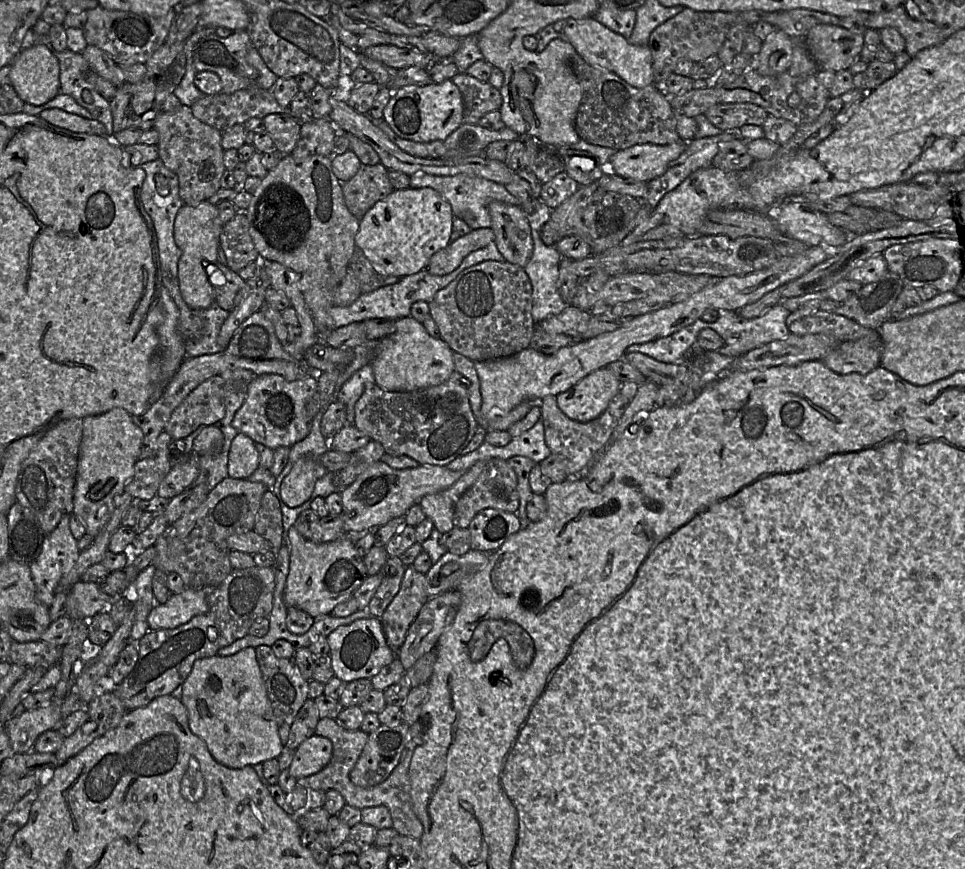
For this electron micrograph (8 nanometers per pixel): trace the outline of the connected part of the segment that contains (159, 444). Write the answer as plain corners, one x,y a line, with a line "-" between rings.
162,431
150,455
137,460
134,475
125,486
125,492
135,500
150,500
157,494
161,481
172,468
169,460
172,440
167,432

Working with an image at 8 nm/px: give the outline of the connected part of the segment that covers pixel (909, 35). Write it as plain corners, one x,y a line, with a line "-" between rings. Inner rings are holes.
903,6
889,11
867,13
866,29
881,30
893,27
905,39
905,51
913,58
920,51
937,46
945,41
940,28
929,21
912,19

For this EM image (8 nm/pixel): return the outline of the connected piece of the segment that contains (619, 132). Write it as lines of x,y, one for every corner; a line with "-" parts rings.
578,53
569,64
582,88
575,129
584,141
616,150
637,144
667,145
680,140
670,97
658,85
636,88
615,73
588,64

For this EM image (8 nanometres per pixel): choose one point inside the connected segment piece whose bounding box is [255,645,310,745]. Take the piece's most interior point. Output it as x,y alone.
287,690

